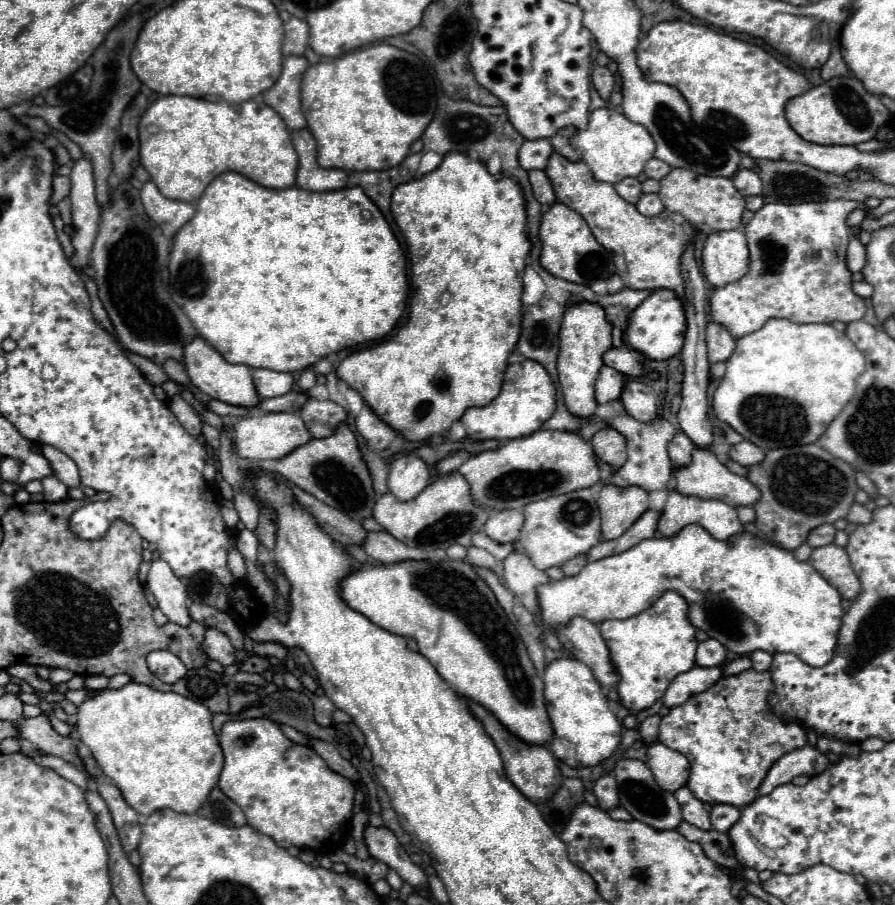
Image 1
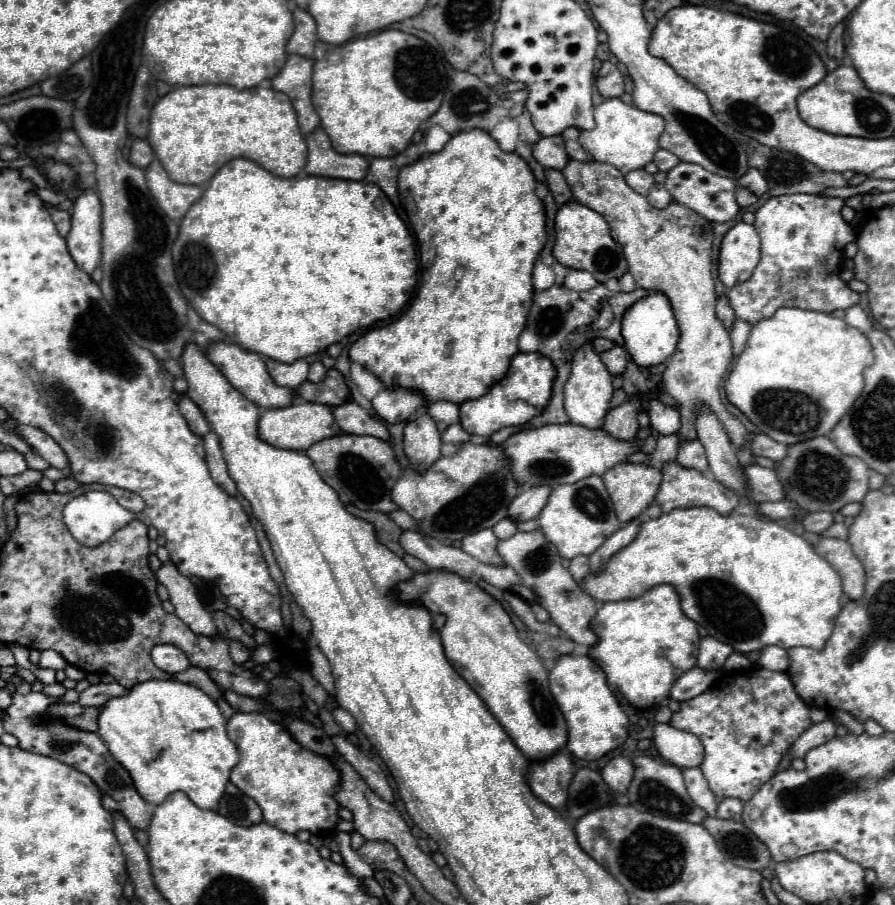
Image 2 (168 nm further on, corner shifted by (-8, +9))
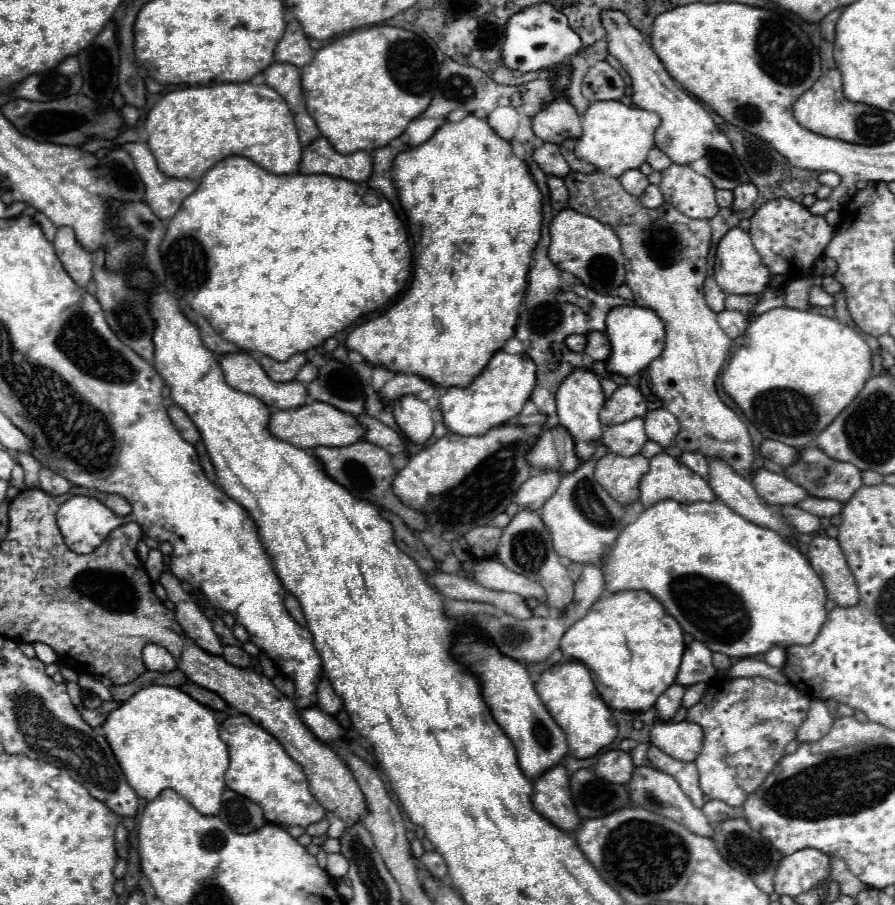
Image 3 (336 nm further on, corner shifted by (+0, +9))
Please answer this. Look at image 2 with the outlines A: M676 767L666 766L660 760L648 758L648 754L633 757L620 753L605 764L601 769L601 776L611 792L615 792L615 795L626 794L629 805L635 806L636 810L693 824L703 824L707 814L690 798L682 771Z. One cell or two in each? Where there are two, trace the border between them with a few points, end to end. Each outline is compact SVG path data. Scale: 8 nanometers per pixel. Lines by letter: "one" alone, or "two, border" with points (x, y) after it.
A: two, border (632, 756), (634, 772), (626, 793)

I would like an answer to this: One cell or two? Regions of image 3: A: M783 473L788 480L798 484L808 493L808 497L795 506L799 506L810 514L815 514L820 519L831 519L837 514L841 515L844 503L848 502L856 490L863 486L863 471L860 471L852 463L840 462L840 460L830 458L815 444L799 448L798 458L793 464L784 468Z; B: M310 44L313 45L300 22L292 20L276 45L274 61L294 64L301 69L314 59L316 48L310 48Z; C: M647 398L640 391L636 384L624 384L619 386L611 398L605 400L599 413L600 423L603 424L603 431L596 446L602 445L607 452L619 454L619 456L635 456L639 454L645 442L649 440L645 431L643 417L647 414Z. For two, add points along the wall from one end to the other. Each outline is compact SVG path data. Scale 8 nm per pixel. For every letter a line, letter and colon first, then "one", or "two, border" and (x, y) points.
A: two, border (808, 496), (835, 499), (842, 505)
B: one
C: two, border (642, 417), (632, 417), (621, 423), (605, 425), (603, 427)

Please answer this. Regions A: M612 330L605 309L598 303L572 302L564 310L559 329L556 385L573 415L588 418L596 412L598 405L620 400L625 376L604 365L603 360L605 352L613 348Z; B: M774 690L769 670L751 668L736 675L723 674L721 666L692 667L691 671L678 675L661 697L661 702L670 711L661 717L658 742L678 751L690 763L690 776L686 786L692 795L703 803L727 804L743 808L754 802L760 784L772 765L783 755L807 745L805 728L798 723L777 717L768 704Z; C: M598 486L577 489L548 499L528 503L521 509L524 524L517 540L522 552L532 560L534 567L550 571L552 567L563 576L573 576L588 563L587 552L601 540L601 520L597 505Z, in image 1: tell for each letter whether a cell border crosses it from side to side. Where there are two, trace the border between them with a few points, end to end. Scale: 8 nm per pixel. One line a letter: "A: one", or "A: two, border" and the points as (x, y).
A: two, border (603, 364), (594, 382), (594, 398), (598, 404)
B: two, border (723, 674), (706, 690), (701, 690), (670, 708)
C: two, border (586, 554), (578, 554), (569, 558), (558, 569)

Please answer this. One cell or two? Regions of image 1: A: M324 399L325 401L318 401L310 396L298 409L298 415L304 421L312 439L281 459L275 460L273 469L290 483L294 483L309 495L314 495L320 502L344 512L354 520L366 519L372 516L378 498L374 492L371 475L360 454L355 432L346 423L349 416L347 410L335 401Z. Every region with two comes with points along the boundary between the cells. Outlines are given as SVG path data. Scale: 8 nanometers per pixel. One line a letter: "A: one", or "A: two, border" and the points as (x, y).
A: two, border (345, 422), (340, 422), (327, 436), (312, 438)

